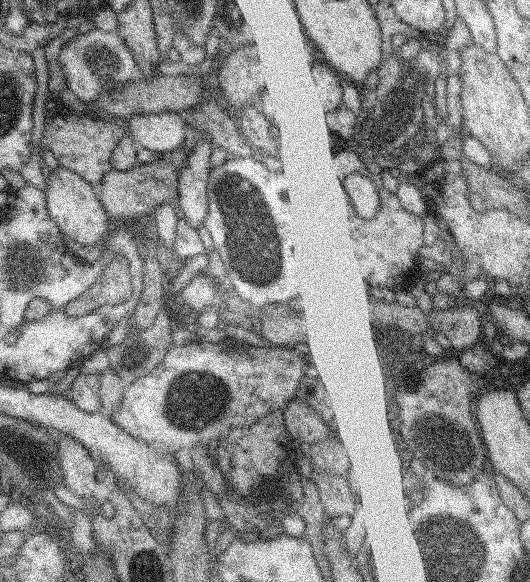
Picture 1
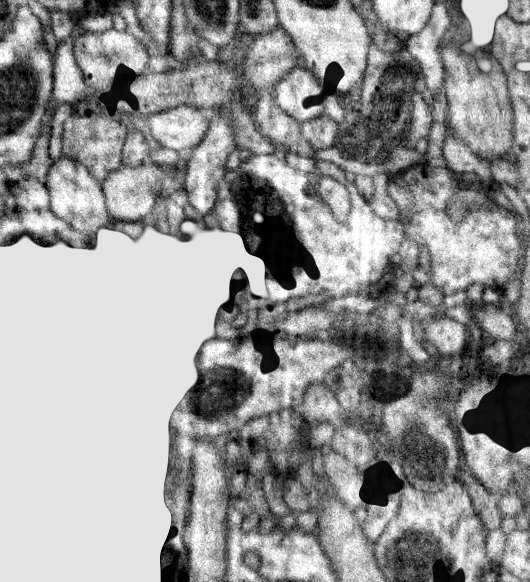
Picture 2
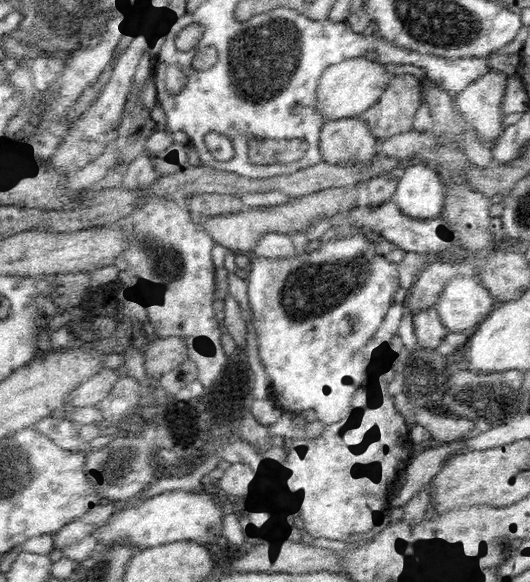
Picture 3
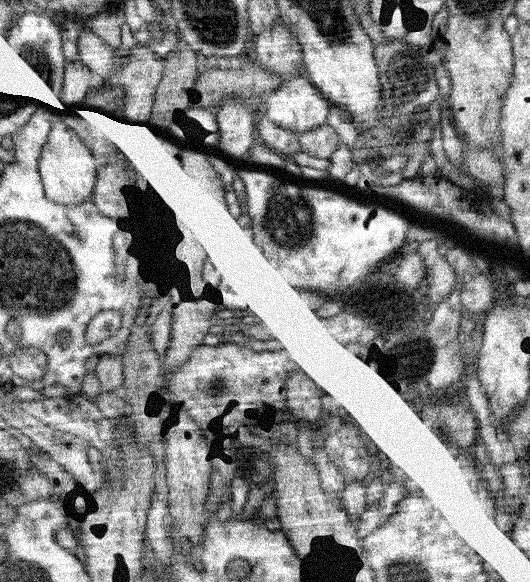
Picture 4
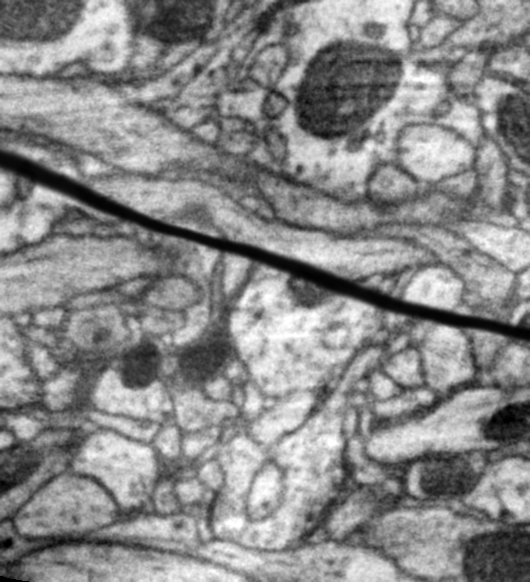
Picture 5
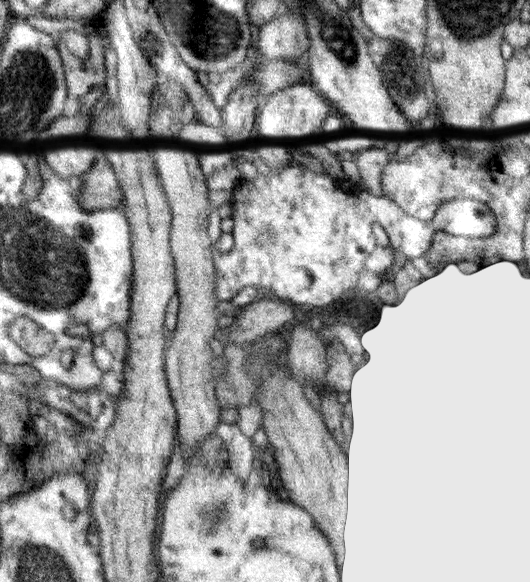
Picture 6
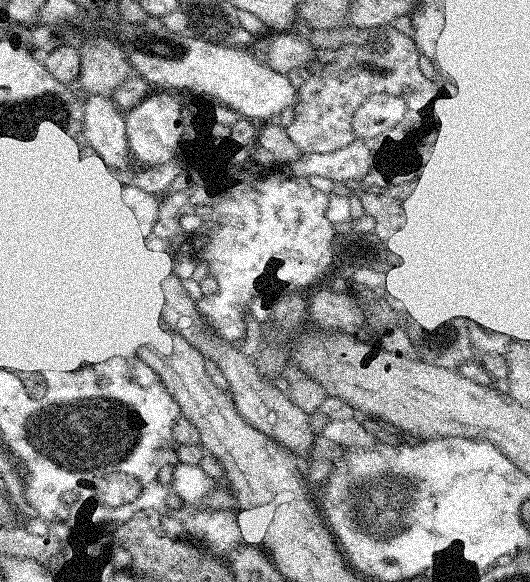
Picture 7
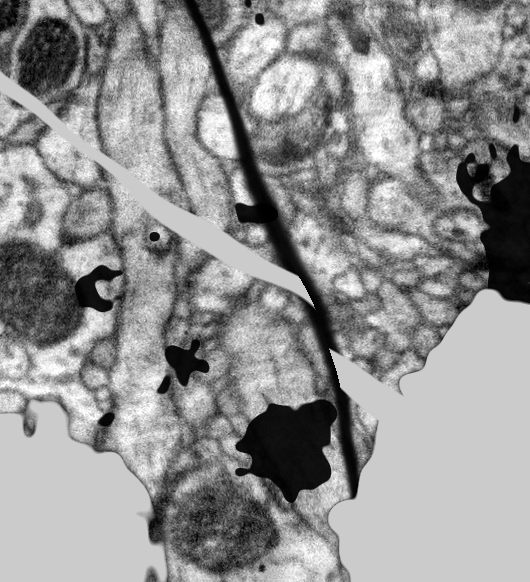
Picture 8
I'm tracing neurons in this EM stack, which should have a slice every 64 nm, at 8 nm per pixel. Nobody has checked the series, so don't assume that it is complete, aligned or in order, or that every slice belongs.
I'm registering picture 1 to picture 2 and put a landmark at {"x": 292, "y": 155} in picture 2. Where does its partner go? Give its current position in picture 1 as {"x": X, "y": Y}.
{"x": 272, "y": 161}

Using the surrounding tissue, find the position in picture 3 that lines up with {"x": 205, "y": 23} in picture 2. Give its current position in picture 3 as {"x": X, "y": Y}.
{"x": 525, "y": 203}

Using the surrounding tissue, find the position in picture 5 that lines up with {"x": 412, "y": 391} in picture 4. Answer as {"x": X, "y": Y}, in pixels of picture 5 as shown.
{"x": 111, "y": 360}

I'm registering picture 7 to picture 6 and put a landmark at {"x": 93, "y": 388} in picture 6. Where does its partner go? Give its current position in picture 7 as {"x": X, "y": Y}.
{"x": 205, "y": 484}

